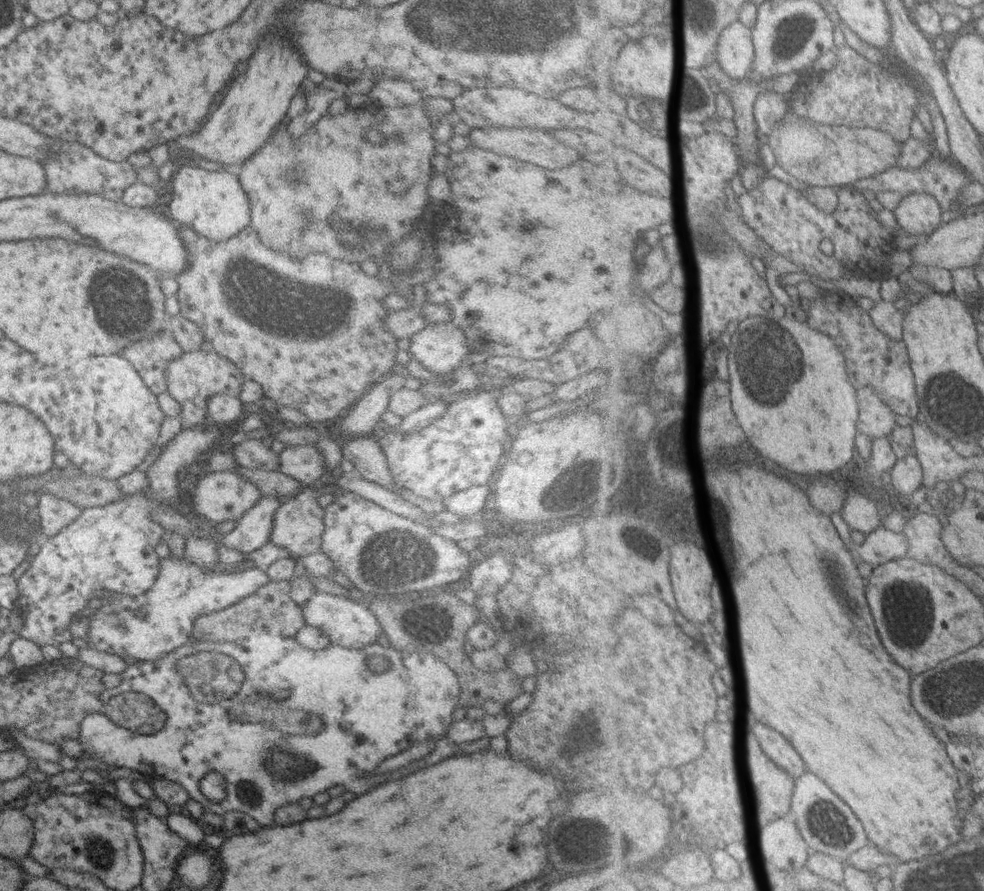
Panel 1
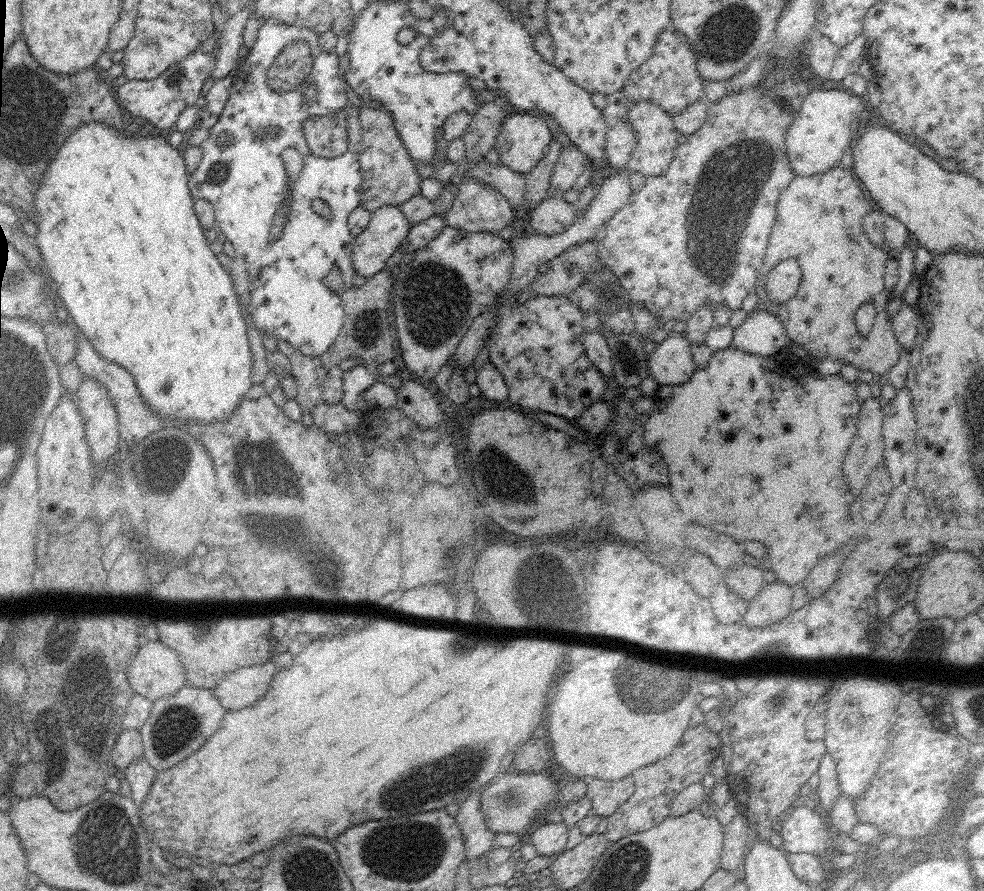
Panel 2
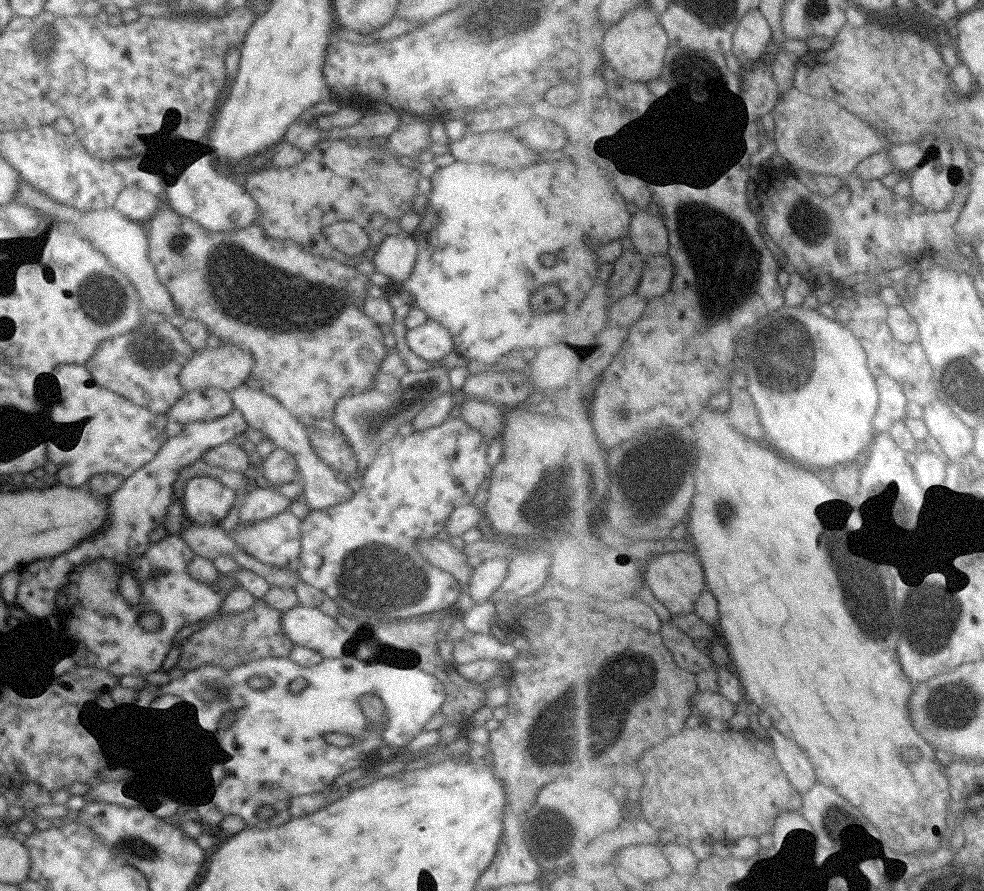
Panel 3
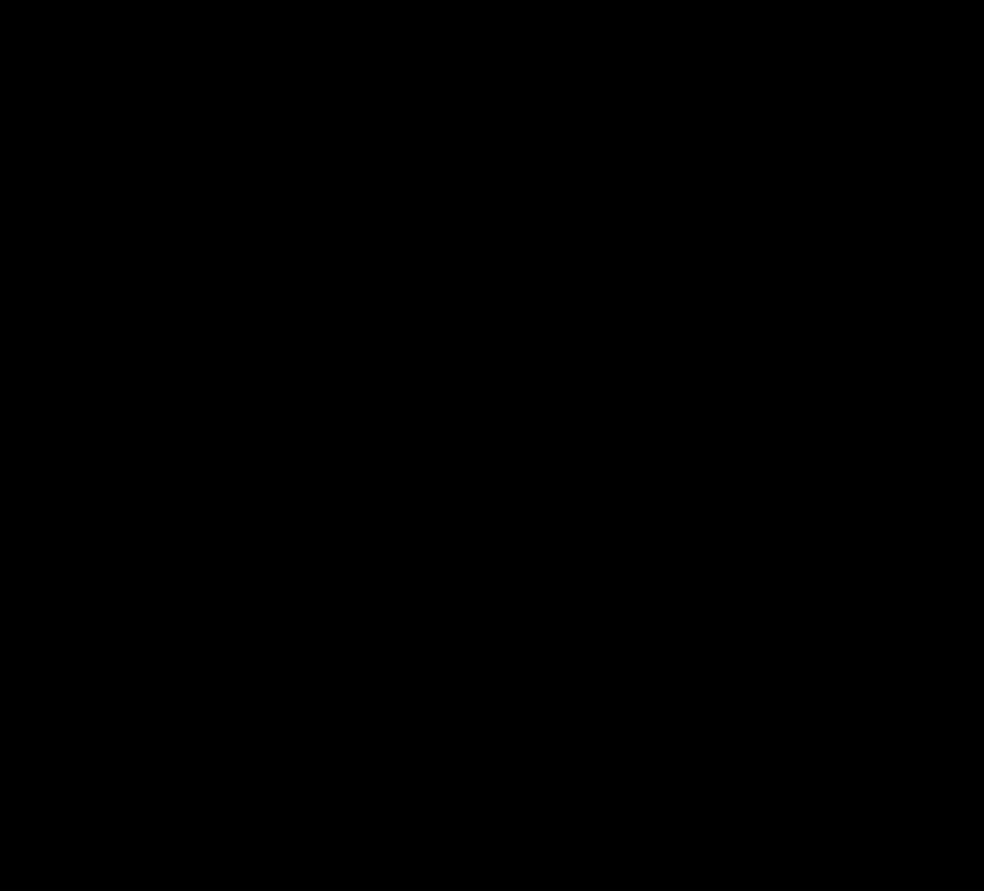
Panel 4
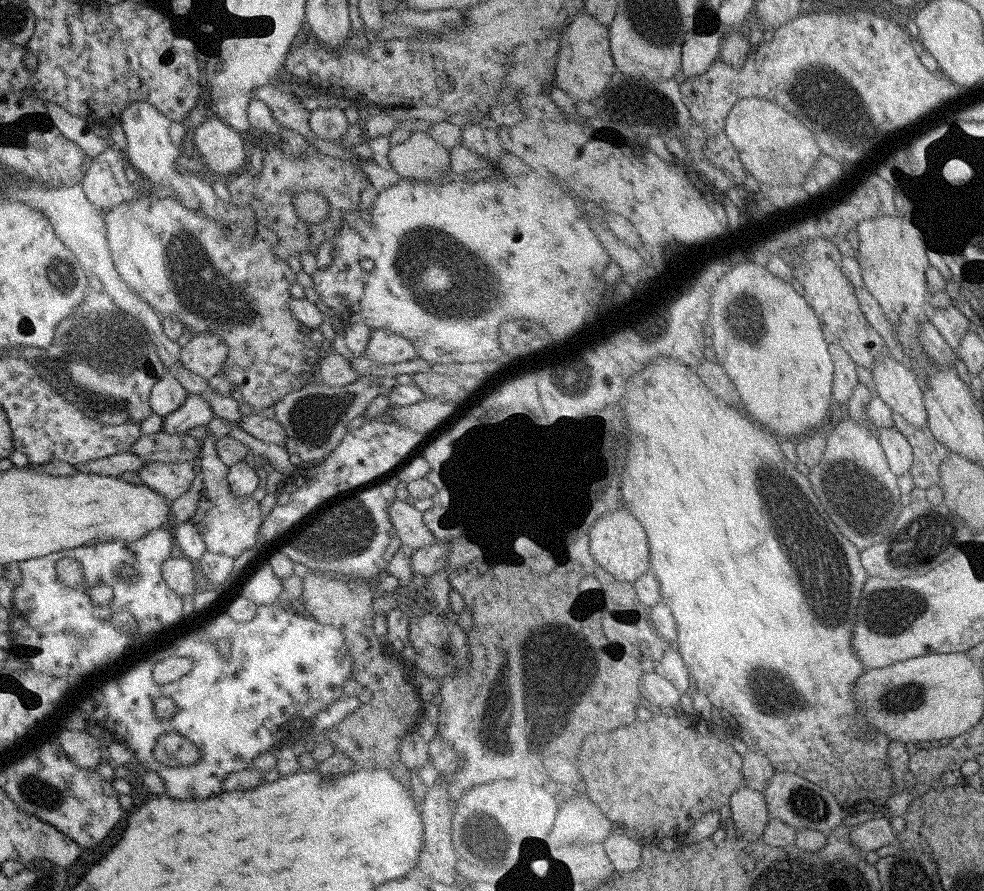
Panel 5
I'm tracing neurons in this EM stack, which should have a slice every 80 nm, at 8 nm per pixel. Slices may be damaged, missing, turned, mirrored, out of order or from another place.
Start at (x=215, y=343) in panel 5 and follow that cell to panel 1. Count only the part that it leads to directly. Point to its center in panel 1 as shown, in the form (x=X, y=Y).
(x=191, y=380)

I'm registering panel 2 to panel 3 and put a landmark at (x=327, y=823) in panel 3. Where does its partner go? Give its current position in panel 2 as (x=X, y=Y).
(x=189, y=238)

